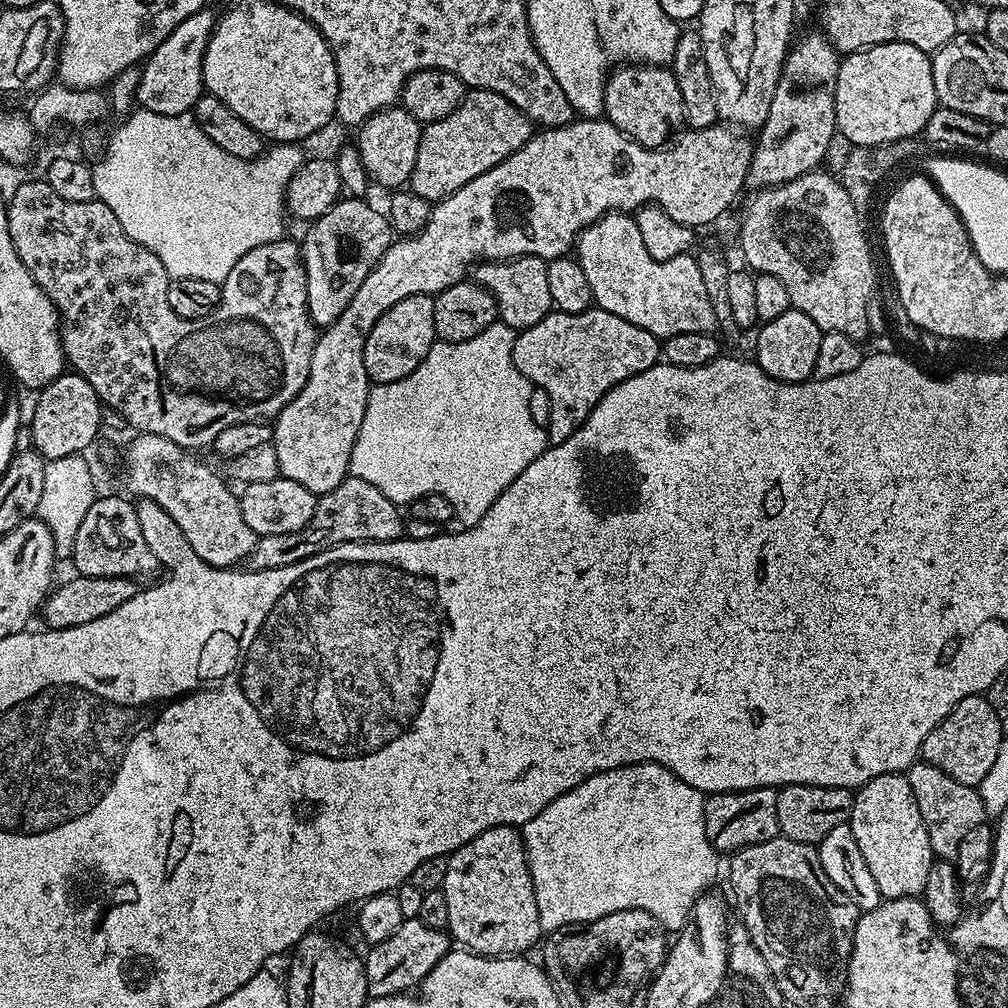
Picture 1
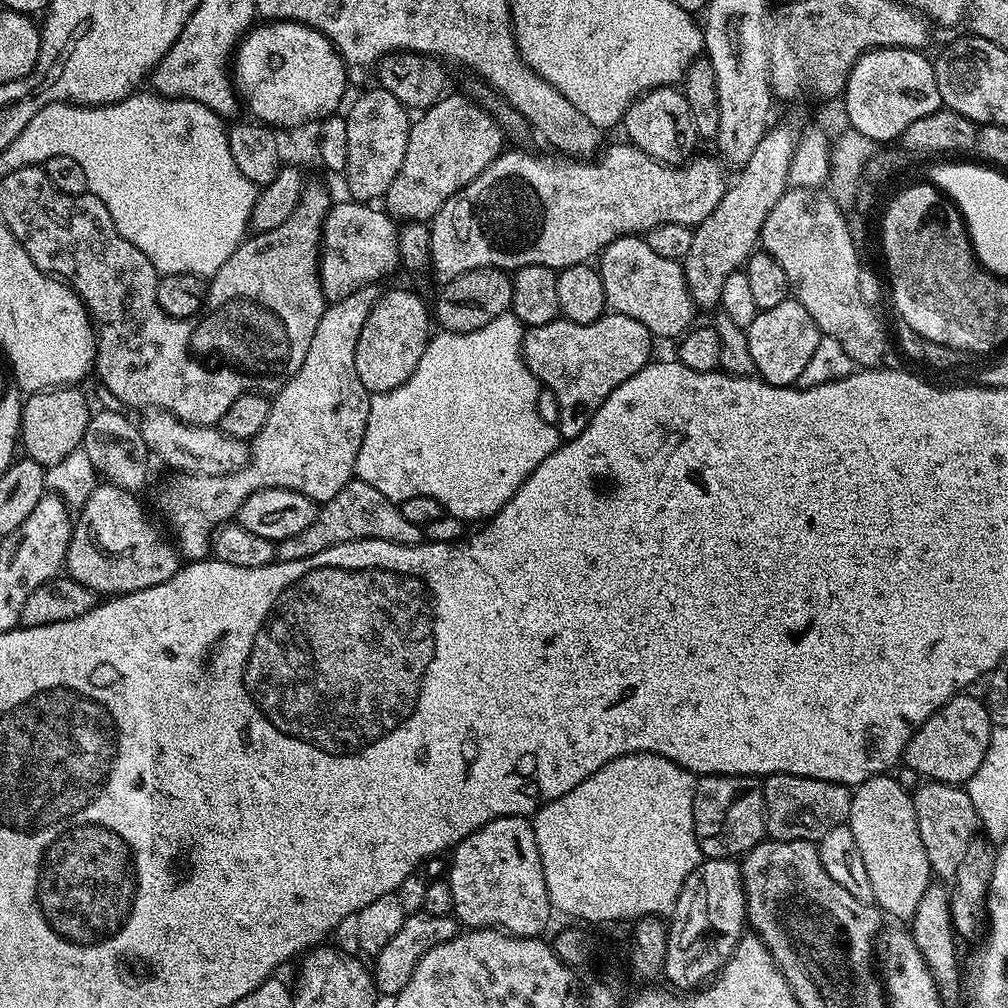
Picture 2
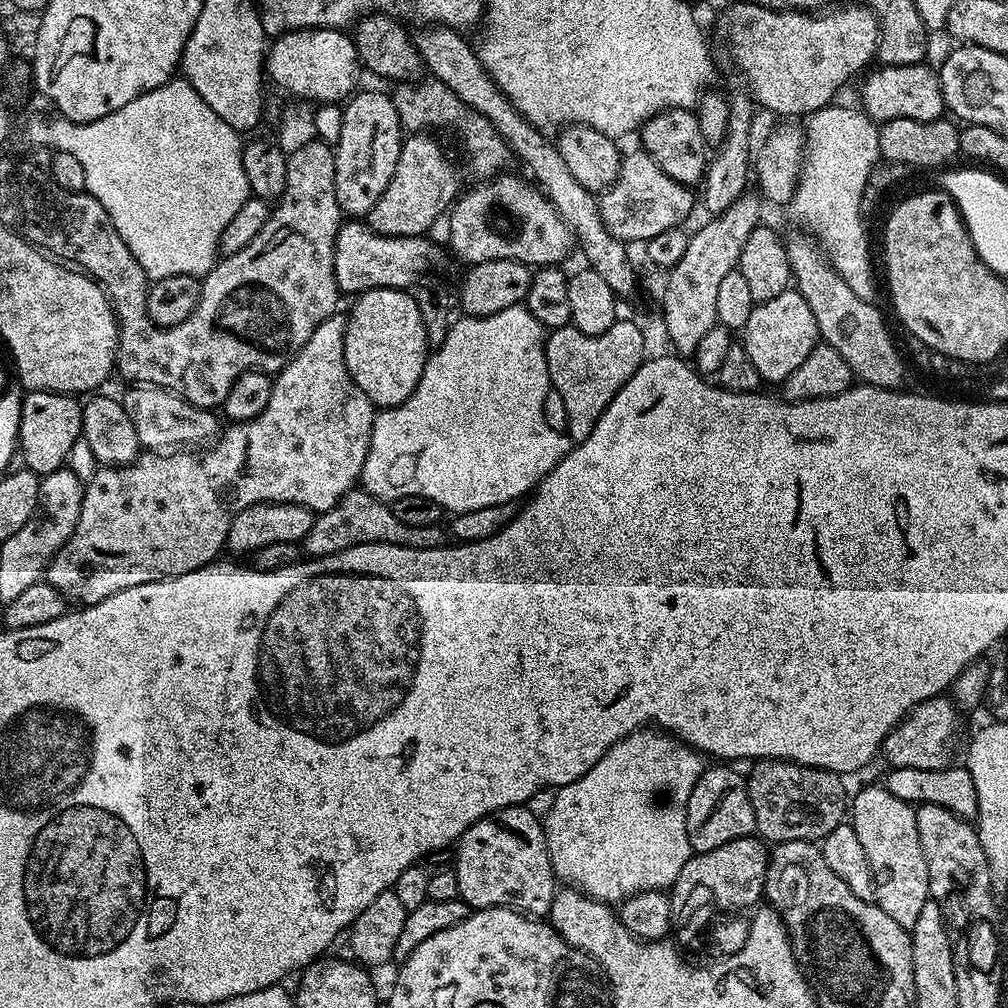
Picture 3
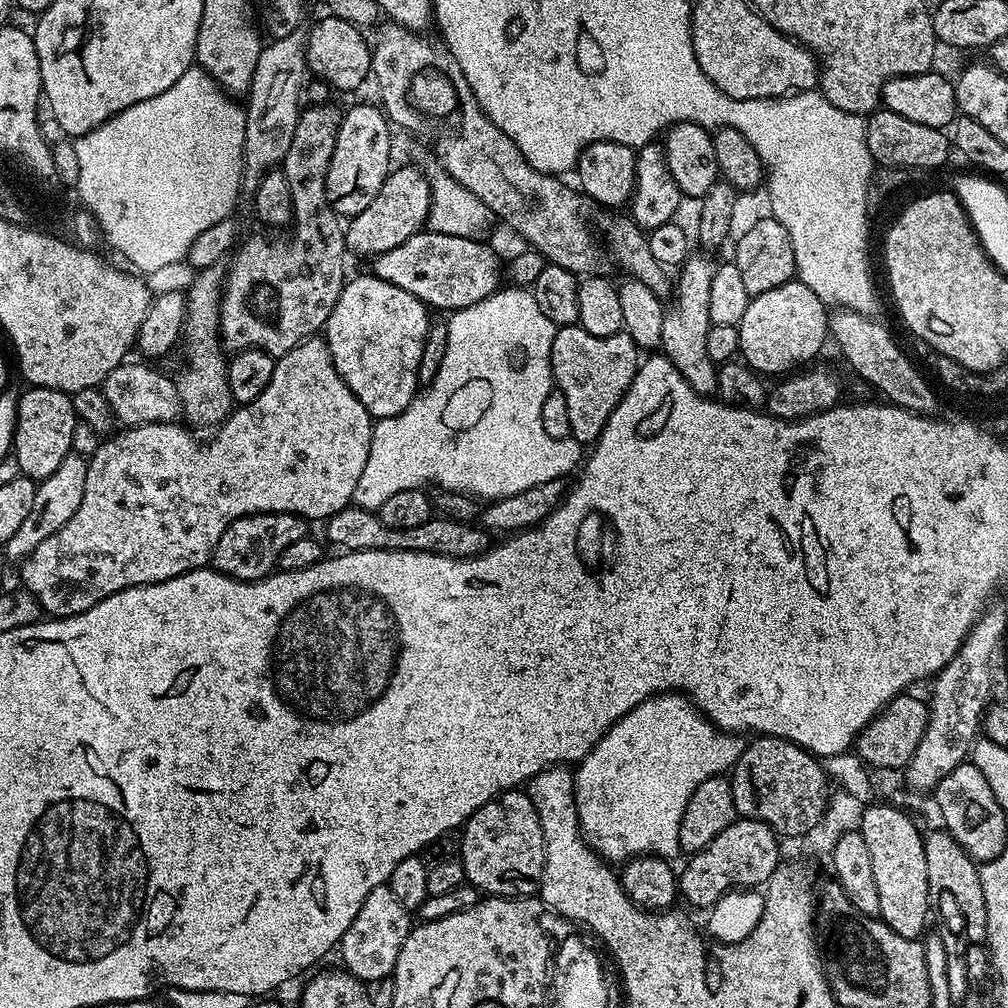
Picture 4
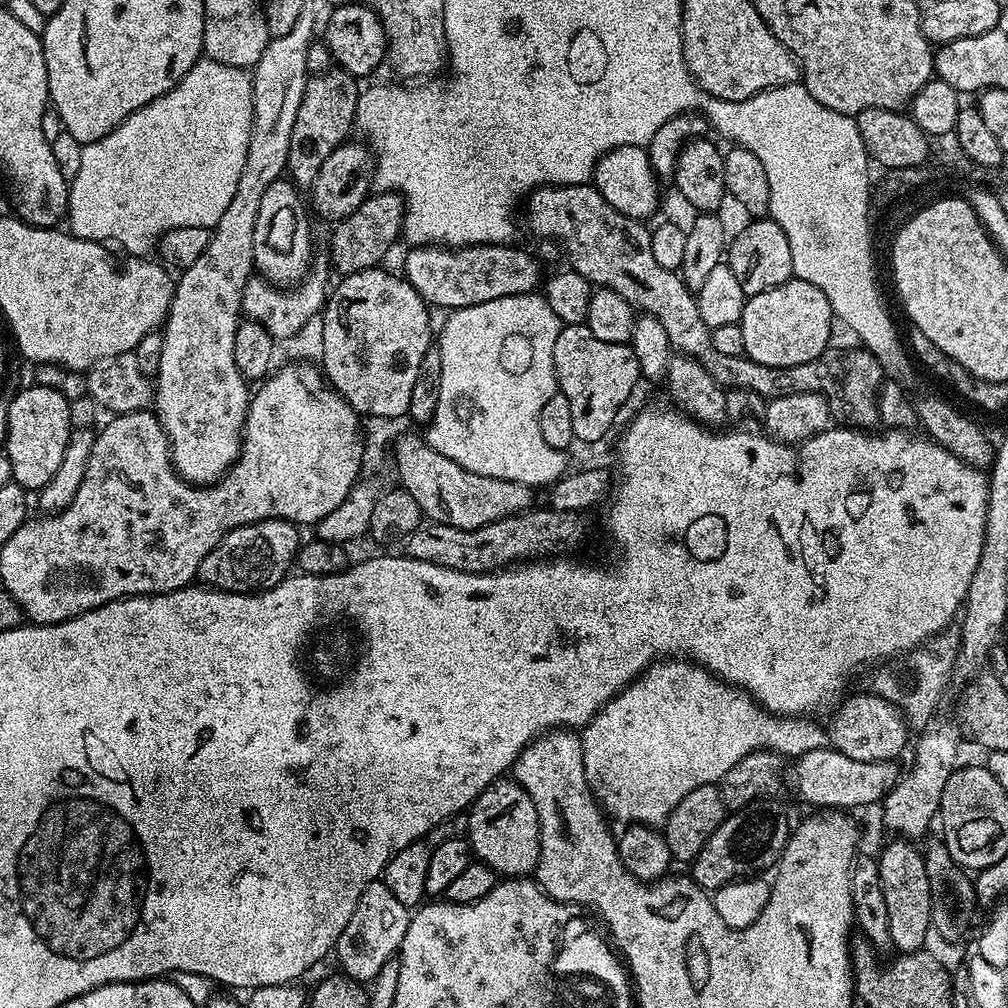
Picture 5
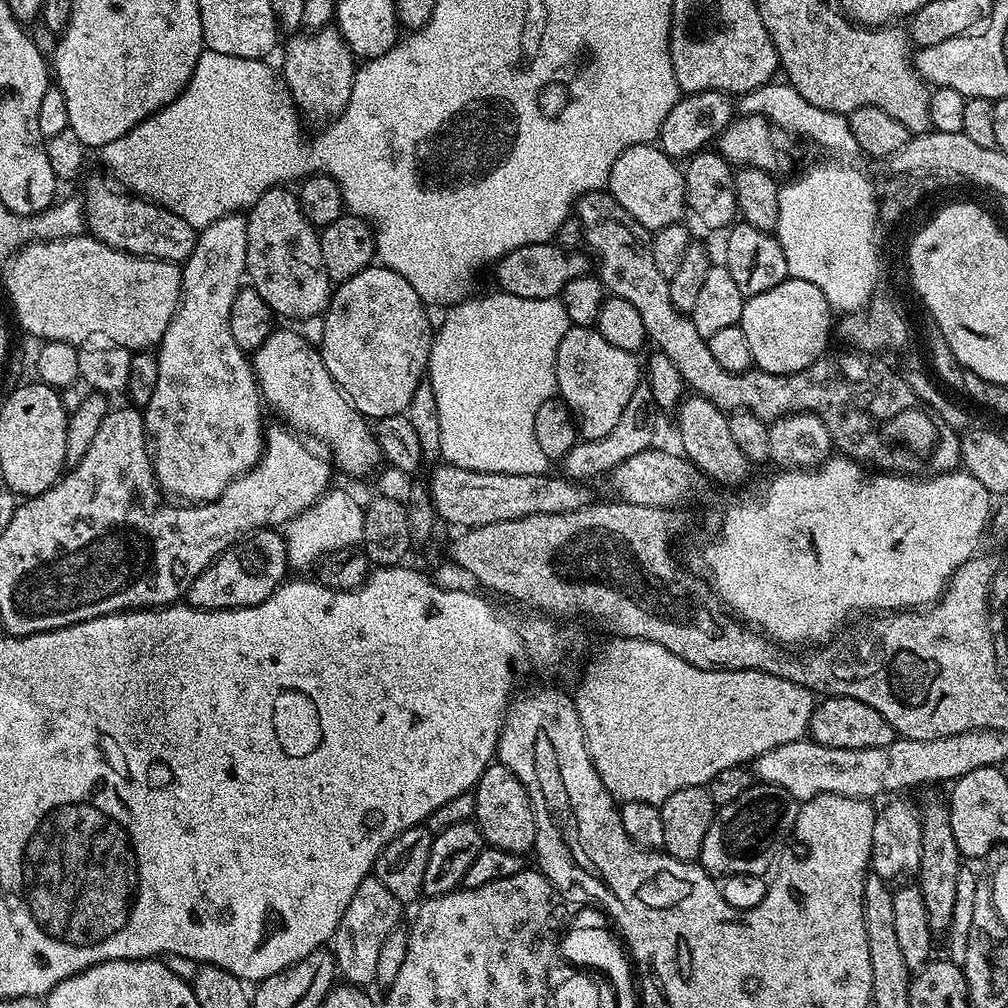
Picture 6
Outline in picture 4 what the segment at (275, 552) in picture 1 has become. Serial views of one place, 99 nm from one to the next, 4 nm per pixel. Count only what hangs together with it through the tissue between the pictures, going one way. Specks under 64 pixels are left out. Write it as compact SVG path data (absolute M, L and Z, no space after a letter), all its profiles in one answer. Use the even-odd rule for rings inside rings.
M349 506L338 514L329 516L328 527L329 545L337 544L340 550L361 552L362 550L398 550L399 552L433 552L439 556L450 558L466 558L480 556L490 547L489 533L479 526L473 526L463 520L451 518L433 518L422 522L422 526L414 526L414 530L394 530L394 526L386 526L375 511L367 508Z

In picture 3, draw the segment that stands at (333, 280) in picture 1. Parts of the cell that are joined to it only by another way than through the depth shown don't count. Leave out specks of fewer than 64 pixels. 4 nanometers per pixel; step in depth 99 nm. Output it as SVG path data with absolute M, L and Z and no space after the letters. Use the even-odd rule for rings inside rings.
M356 218L341 223L334 246L334 278L341 293L359 294L375 288L411 289L417 283L415 280L440 260L439 246L428 239L427 235L383 236Z

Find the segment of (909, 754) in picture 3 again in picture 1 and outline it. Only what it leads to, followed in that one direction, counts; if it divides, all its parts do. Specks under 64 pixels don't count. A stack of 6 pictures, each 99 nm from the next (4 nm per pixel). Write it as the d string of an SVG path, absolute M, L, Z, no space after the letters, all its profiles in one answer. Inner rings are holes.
M984 694L962 698L930 734L926 734L926 742L922 742L919 759L930 766L938 766L938 770L950 774L958 782L976 788L986 778L990 766L998 758L998 746L1005 740L998 714L991 708Z

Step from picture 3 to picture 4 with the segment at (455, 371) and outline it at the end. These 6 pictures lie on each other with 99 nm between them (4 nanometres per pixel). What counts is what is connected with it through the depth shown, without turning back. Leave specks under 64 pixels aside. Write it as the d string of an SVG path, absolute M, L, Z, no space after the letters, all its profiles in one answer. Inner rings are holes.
M501 287L490 298L451 313L447 322L446 355L432 383L413 398L402 414L376 420L372 425L370 454L351 498L357 508L378 510L382 502L387 502L394 494L428 486L424 484L441 484L445 493L458 492L484 502L501 500L521 490L530 490L530 486L538 486L538 482L571 477L585 459L585 449L579 442L571 438L555 440L542 430L542 406L550 391L549 385L508 388L508 380L504 377L522 379L535 366L536 360L544 370L552 366L552 347L558 326L542 314L531 290ZM484 400L488 403L484 416L476 420L476 408L482 407Z

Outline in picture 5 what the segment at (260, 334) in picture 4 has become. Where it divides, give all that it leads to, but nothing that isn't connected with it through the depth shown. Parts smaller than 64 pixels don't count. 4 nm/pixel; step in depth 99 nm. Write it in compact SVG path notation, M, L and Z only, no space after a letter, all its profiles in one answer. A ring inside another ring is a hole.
M332 66L327 72L309 75L308 85L302 94L302 102L298 106L298 118L294 118L294 130L290 142L287 175L293 184L301 190L311 189L314 178L318 178L318 170L322 170L322 162L334 154L334 150L349 139L348 131L353 131L356 123L356 103L360 101L361 85L357 77L351 76L339 66ZM313 267L299 284L287 290L281 290L263 278L248 280L246 290L242 294L243 315L247 319L253 320L255 324L266 326L272 339L277 342L283 342L283 340L290 339L291 336L298 335L315 316L317 319L323 313L325 303L330 295L329 269L325 268Z

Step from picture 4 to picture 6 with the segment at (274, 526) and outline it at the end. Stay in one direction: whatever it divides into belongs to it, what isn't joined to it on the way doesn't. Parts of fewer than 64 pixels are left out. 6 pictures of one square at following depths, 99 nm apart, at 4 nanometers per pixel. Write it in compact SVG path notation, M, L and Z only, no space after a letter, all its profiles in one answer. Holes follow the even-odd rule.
M262 528L231 544L213 564L206 566L206 570L202 570L202 574L198 574L188 587L186 603L189 608L200 608L203 612L258 606L285 583L289 572L283 535L279 531Z

